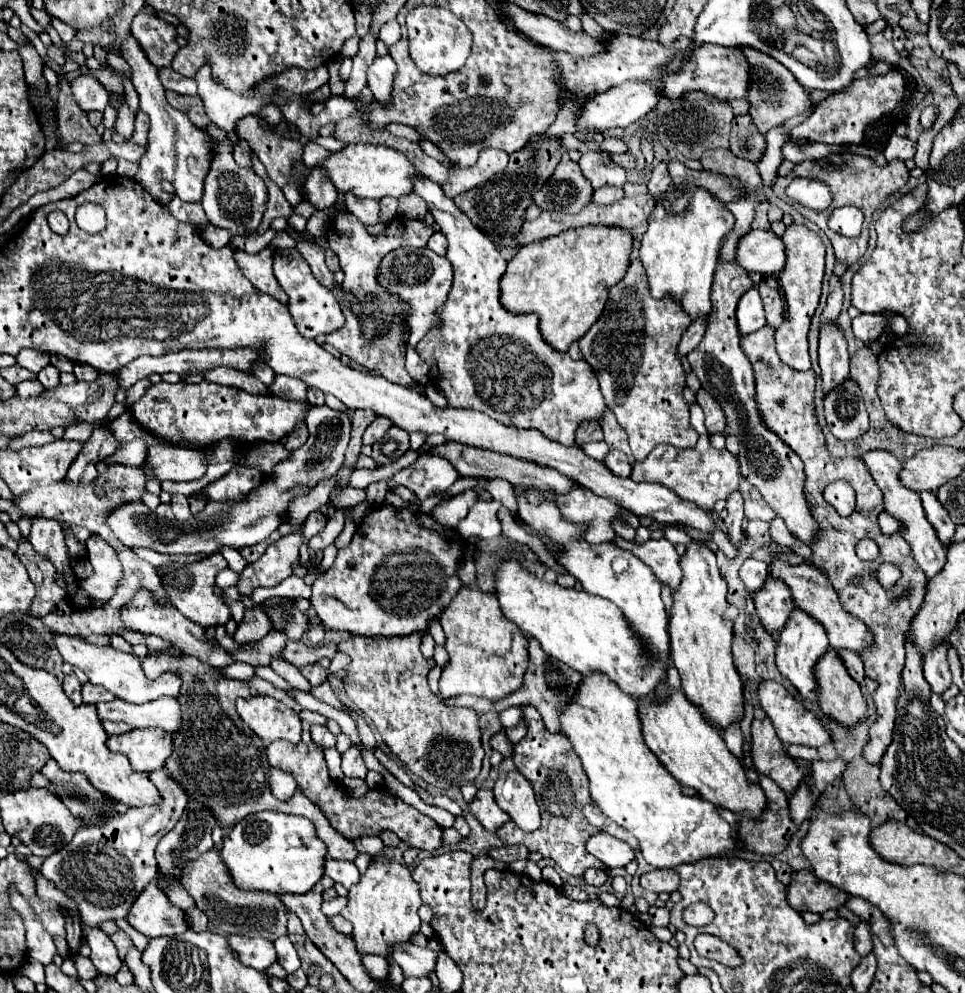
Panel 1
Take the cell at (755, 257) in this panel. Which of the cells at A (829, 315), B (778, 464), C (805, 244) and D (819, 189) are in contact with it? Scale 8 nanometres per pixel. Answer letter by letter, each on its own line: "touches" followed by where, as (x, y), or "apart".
A: apart
B: touches (741, 265)
C: touches (786, 256)
D: apart

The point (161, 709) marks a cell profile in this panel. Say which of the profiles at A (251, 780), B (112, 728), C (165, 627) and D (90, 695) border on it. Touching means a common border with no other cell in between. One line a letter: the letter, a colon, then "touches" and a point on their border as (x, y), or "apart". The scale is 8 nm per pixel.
A: touches (182, 715)
B: touches (119, 721)
C: apart
D: touches (105, 701)

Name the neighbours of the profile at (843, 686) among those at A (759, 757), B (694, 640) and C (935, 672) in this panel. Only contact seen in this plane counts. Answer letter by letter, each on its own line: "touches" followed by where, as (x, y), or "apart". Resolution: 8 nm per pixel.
A: apart
B: apart
C: apart

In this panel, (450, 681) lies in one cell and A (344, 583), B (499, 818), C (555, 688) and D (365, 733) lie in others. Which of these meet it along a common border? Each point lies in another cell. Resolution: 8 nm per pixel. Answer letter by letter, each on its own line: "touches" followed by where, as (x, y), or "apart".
A: touches (450, 601)
B: apart
C: touches (526, 669)
D: apart

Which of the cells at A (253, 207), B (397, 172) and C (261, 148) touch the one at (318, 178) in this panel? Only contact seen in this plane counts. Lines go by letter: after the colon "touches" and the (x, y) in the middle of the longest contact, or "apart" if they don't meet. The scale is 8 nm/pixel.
A: apart
B: touches (331, 179)
C: touches (304, 183)

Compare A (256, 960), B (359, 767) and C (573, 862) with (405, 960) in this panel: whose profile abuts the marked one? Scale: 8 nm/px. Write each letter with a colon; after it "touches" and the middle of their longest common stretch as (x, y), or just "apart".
A: apart
B: apart
C: apart

